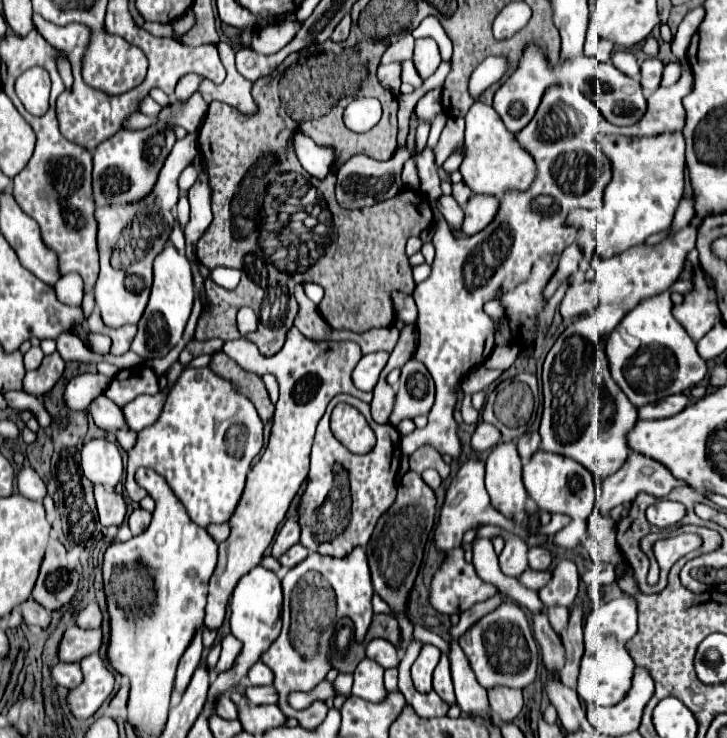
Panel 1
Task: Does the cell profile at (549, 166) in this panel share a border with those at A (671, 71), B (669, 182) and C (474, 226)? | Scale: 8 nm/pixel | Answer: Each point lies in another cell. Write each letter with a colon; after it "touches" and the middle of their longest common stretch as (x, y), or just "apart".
A: touches (674, 82)
B: touches (610, 171)
C: touches (484, 226)

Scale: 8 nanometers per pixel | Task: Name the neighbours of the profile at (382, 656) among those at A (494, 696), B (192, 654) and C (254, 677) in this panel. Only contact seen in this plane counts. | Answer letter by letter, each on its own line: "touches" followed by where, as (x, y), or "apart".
A: apart
B: apart
C: apart

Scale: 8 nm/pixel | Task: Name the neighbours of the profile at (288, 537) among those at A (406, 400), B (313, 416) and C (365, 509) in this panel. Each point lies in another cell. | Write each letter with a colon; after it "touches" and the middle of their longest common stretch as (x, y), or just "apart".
A: apart
B: touches (274, 537)
C: touches (300, 525)

